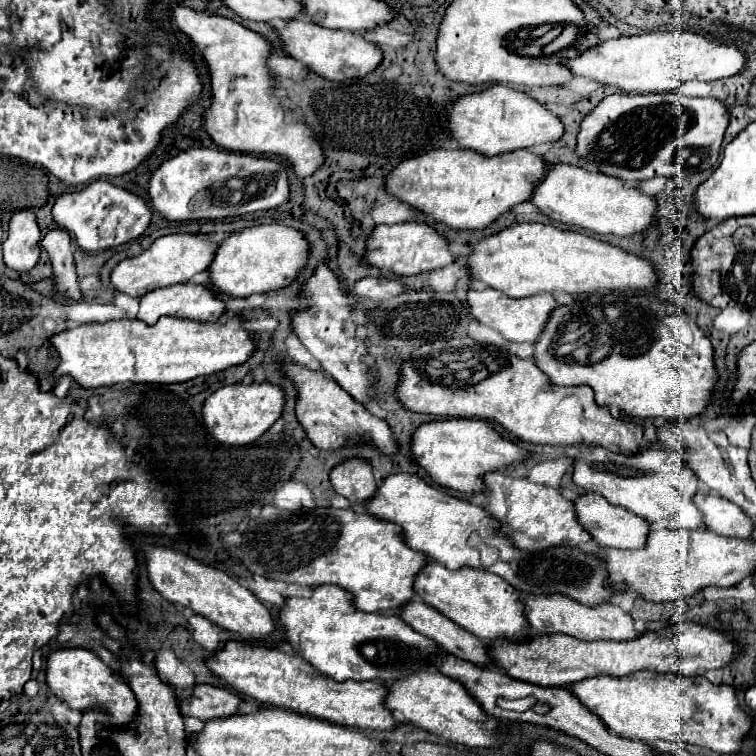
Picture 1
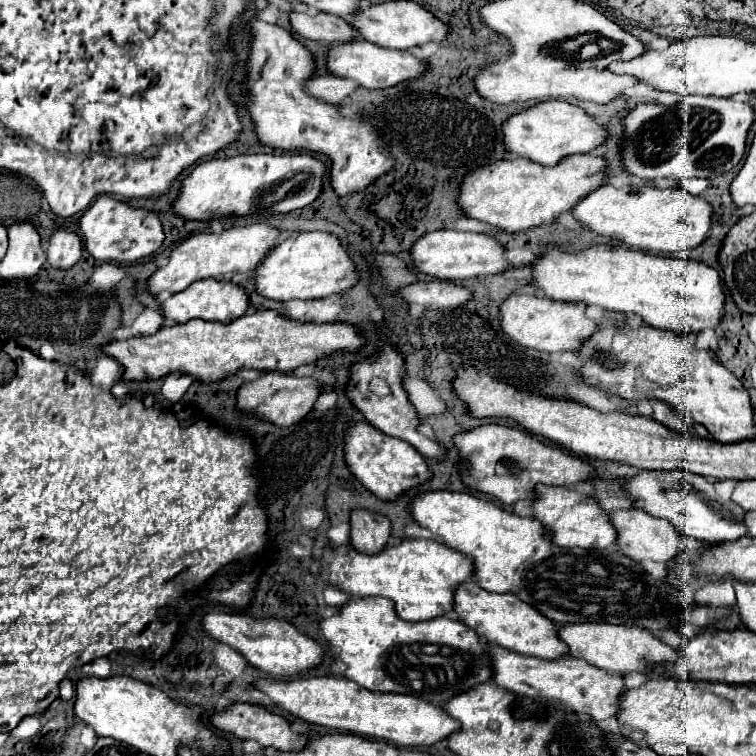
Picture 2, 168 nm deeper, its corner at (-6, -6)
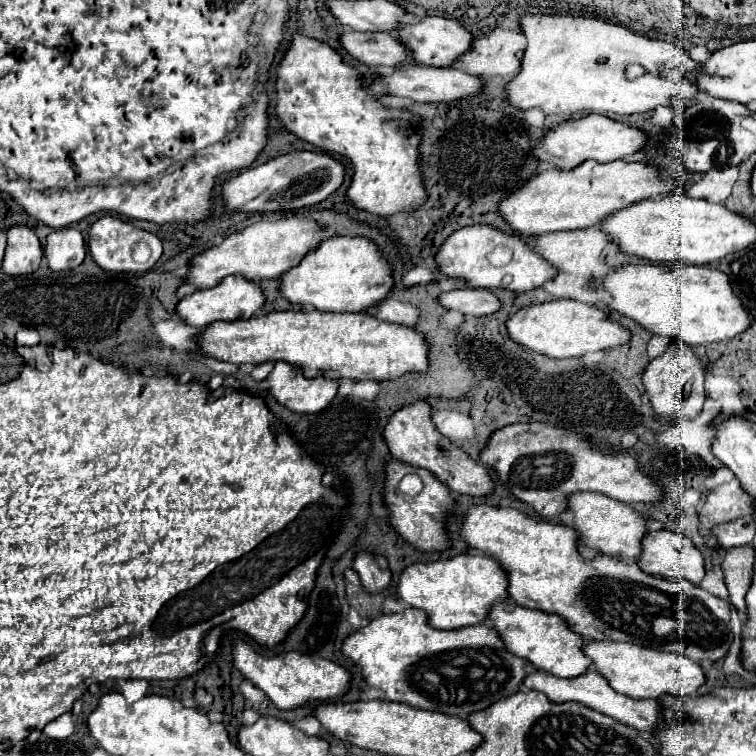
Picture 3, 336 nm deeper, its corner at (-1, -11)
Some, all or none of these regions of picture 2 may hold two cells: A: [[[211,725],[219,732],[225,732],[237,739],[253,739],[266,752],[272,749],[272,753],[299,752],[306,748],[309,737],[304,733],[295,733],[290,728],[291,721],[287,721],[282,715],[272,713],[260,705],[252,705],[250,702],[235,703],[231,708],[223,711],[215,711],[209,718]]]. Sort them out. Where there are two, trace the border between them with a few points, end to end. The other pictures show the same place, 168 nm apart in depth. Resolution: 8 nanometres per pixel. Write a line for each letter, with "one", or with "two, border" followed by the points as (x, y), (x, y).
A: one

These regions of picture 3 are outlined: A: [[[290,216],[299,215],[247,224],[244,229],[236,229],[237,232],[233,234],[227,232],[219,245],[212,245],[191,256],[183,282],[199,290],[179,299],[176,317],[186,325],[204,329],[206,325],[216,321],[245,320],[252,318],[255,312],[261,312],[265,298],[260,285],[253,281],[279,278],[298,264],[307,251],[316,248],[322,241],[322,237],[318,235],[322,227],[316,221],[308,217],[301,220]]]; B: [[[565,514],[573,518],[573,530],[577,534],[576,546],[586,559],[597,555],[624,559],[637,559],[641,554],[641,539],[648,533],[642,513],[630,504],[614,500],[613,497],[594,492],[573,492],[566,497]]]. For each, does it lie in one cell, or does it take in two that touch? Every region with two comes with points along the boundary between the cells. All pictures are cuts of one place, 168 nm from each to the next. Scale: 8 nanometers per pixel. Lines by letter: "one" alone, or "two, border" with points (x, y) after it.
A: two, border (252, 281), (240, 275), (231, 274), (225, 276), (211, 287), (199, 289)
B: one

